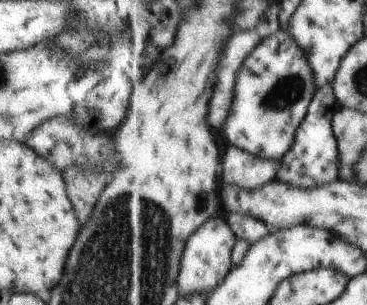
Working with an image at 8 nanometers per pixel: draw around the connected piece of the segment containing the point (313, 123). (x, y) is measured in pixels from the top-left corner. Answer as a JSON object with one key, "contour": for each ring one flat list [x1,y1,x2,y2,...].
{"contour":[[333,83,319,89,307,120,299,130,295,148,282,160,283,165,277,180,296,188,312,190,341,179,341,152,334,126,335,116,340,108]]}

